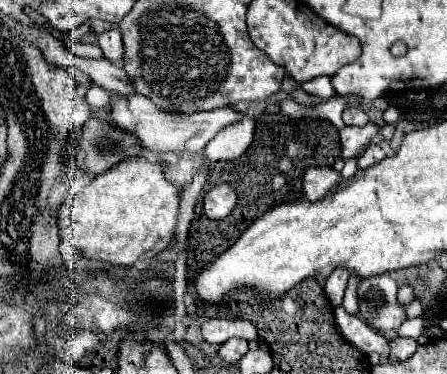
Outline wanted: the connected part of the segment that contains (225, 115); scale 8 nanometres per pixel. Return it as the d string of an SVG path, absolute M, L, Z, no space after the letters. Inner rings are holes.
M131 95L131 97L117 97L111 105L109 111L113 115L113 121L129 131L135 133L141 141L143 147L159 151L159 153L197 153L201 151L211 137L215 137L215 133L219 133L219 129L233 125L235 121L241 121L243 113L235 111L233 107L223 107L223 109L213 109L213 111L205 111L205 113L193 113L193 115L179 115L179 113L165 113L159 111L151 101L147 101L147 97L143 95Z

